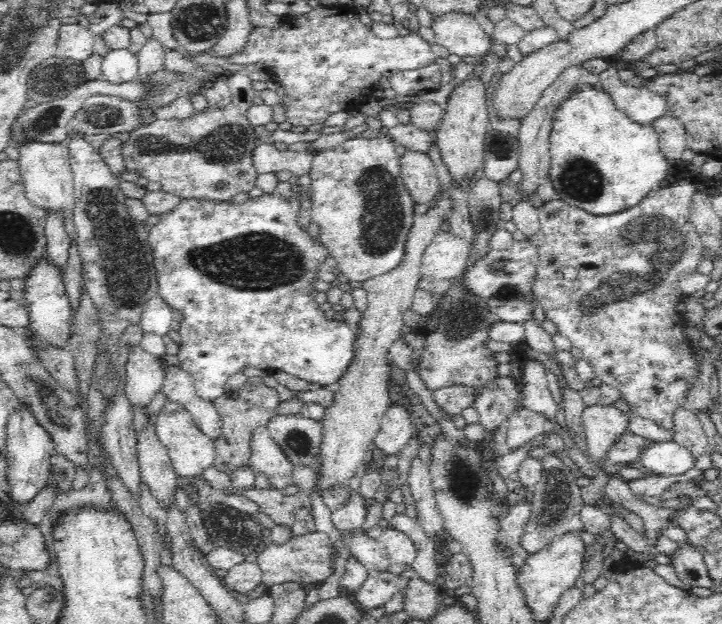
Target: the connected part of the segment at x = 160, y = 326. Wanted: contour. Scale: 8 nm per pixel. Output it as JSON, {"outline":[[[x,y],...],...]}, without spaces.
{"outline":[[[156,293],[146,304],[141,314],[141,328],[146,334],[164,336],[172,329],[173,309]]]}

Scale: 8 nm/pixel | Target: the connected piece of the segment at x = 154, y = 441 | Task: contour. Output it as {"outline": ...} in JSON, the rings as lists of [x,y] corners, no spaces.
{"outline":[[[153,422],[137,439],[137,452],[141,482],[152,491],[154,498],[164,511],[175,504],[174,494],[178,488],[180,477],[174,471],[168,452],[153,430]]]}

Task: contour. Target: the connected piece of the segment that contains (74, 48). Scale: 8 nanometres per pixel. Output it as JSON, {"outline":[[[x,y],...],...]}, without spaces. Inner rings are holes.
{"outline":[[[62,24],[59,27],[57,55],[68,57],[73,62],[84,62],[93,52],[95,34],[77,24]]]}

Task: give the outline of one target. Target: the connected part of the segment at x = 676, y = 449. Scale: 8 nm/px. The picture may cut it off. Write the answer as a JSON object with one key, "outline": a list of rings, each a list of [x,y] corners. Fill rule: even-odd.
{"outline":[[[660,441],[650,445],[644,450],[638,466],[646,474],[662,476],[679,476],[681,479],[695,468],[696,458],[677,442]]]}

